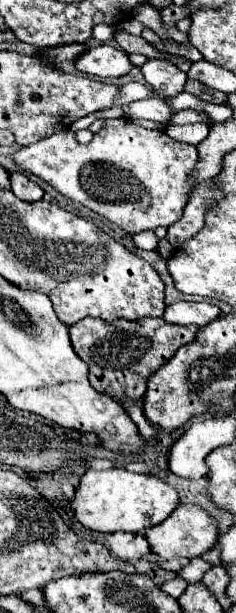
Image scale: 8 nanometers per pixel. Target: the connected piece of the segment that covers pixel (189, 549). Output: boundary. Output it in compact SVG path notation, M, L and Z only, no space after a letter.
M179 504L177 510L165 522L161 522L157 526L151 526L145 532L145 538L149 540L151 550L157 556L161 556L163 560L171 560L171 558L177 558L177 556L195 558L195 556L201 556L203 552L211 550L217 544L219 528L217 528L215 518L207 510L203 510L201 506L195 506L195 504Z

